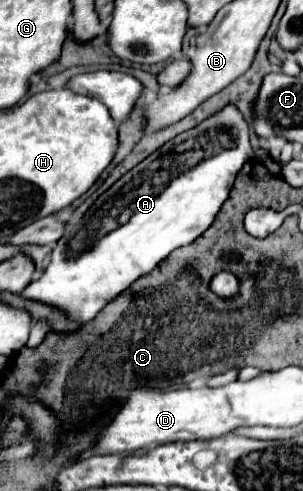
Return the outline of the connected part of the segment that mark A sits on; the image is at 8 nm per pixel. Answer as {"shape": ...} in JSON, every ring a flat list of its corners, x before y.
{"shape":[[233,105,217,113,217,117,209,117,209,121,203,121,201,125,177,135,147,159,143,159,133,171,127,171,103,195,99,195,99,199,89,207,83,219,77,225,69,227,67,233,57,241,49,267,37,281,31,281,25,287,23,297,65,309,67,313,71,313,77,325,91,321,117,293,127,289,139,275,149,273,173,249,193,243,205,229,209,229,221,205,229,197,237,171,251,157,253,147,249,143,249,127,245,125,237,109,233,109]]}

